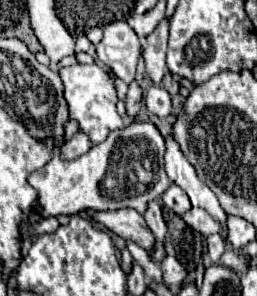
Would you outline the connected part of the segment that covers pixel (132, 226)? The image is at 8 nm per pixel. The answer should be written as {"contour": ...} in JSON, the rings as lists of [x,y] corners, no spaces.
{"contour":[[[85,210],[85,212],[89,214],[89,218],[103,224],[113,234],[117,234],[125,240],[131,240],[145,250],[149,250],[155,244],[145,218],[137,210],[107,210],[107,212]]]}

